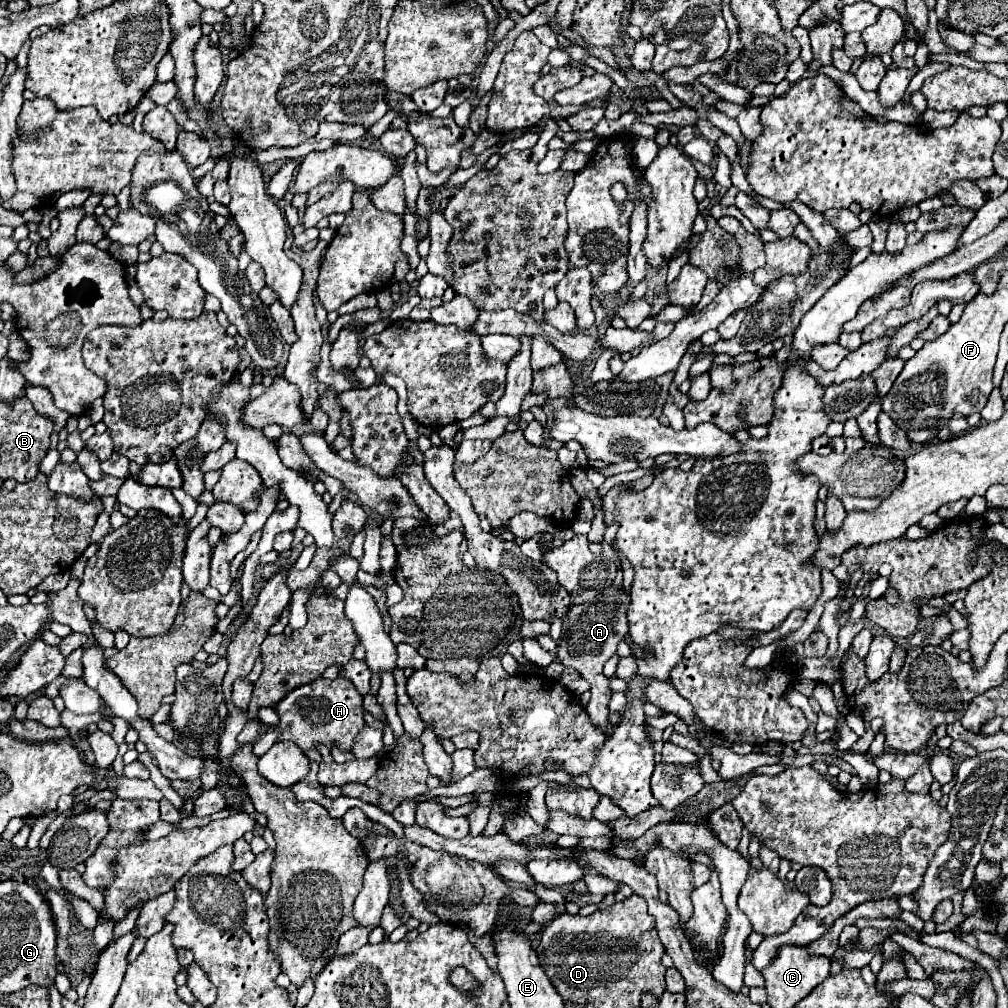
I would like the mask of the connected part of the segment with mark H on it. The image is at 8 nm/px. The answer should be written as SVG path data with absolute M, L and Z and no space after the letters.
M319 677L319 681L311 681L311 685L301 685L299 689L295 689L295 693L287 693L287 697L279 701L279 705L275 707L281 725L267 727L267 733L261 735L255 745L255 755L261 757L279 739L293 741L303 751L313 749L315 741L321 741L327 747L331 743L337 743L339 749L349 751L355 743L359 729L363 729L365 725L361 701L363 697L357 693L353 683L343 677L337 677L335 681Z

